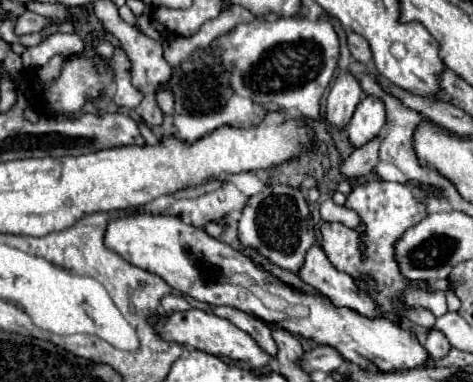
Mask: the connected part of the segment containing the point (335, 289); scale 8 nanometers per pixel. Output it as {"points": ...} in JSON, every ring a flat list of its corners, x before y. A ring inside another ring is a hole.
{"points":[[314,244,306,252,304,264,296,274,302,282,310,284,314,290,328,296,336,306,352,308,368,318,386,316,386,318,398,322,396,314,380,314,376,310,376,304,372,302,372,298,366,296,364,292,360,292,348,274,334,270,334,266,330,264,330,260,326,258,326,254,322,252,322,248,318,244]]}

